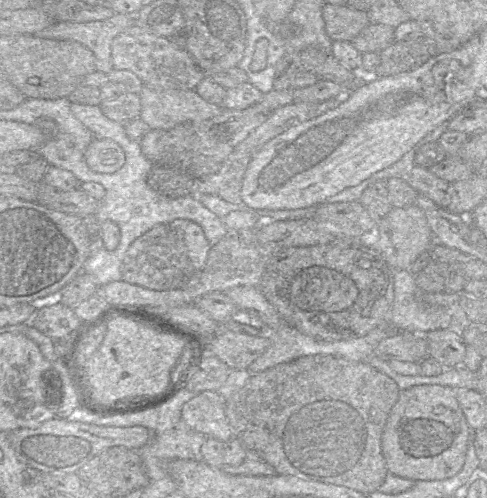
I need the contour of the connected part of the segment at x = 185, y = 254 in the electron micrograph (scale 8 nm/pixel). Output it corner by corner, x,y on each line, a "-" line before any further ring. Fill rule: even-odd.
176,219
170,223
158,225
129,246
122,263
122,280
142,287
164,291
183,287
195,274
202,271
208,258
211,244
200,225
188,219

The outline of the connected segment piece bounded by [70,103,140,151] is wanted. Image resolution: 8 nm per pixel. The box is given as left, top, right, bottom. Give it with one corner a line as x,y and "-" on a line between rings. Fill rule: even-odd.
71,103
71,111
95,136
99,139
109,139
116,142
122,149
127,150
127,145
135,146
136,140
130,139
124,129
124,124
107,118
99,105
85,105

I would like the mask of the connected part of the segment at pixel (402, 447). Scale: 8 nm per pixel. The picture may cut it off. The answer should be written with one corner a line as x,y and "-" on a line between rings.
420,385
420,386
411,387
407,390
402,390
397,403
395,404
390,413
390,416
387,420
382,435
382,451
388,471
389,473
392,473
396,476
413,480
415,482
439,481
439,480
452,478
463,469
463,466
465,464
466,454
468,450
469,434
470,434
470,427
457,399
457,390
455,388
452,388
450,386
442,386
442,385

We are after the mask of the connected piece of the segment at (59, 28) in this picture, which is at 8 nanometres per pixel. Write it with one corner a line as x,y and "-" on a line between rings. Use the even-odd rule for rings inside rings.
116,14
106,20
86,23
54,22
34,35
46,39
79,42
94,54
96,70
109,74
113,70
112,41
134,25
136,25
136,15

